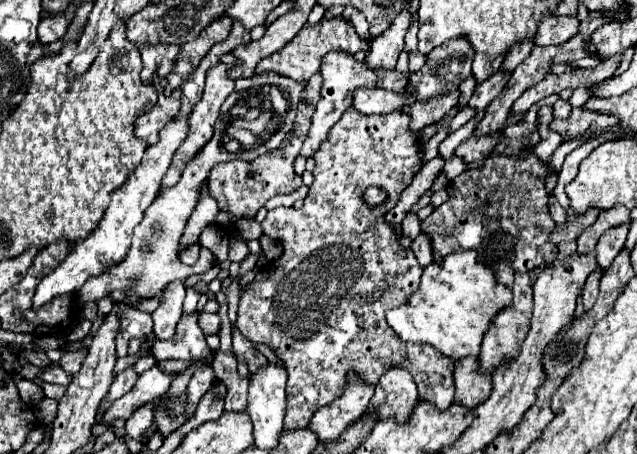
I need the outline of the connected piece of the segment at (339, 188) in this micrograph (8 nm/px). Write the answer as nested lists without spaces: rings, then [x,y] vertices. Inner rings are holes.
[[[350,106],[332,126],[328,140],[320,144],[314,156],[314,184],[310,186],[304,206],[300,210],[274,208],[262,222],[264,234],[280,242],[284,252],[278,260],[262,268],[254,282],[246,286],[244,294],[240,296],[236,326],[252,344],[266,344],[286,366],[288,404],[284,430],[306,428],[318,408],[330,404],[342,394],[346,386],[346,374],[350,370],[356,372],[364,382],[376,384],[390,366],[406,366],[418,386],[420,396],[430,400],[436,408],[446,410],[454,400],[454,362],[436,352],[436,348],[429,344],[402,342],[384,320],[384,314],[392,306],[402,306],[408,296],[416,292],[422,276],[422,268],[412,250],[400,246],[394,228],[386,222],[388,210],[396,206],[402,190],[410,186],[414,174],[422,168],[418,136],[408,128],[408,124],[410,116],[402,110],[380,116],[364,116]],[[368,186],[384,188],[388,192],[388,202],[380,208],[368,208],[362,202],[362,192]],[[376,288],[384,290],[384,296],[378,302],[368,302]]]

